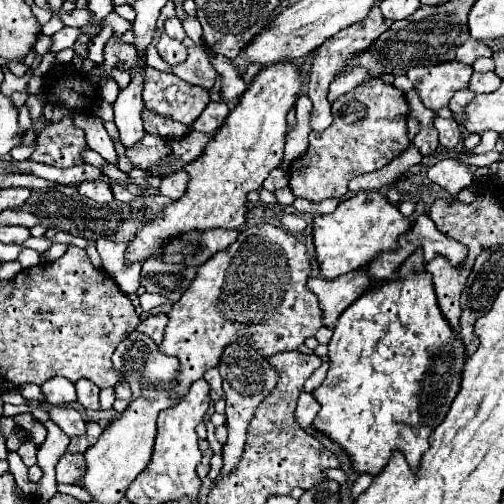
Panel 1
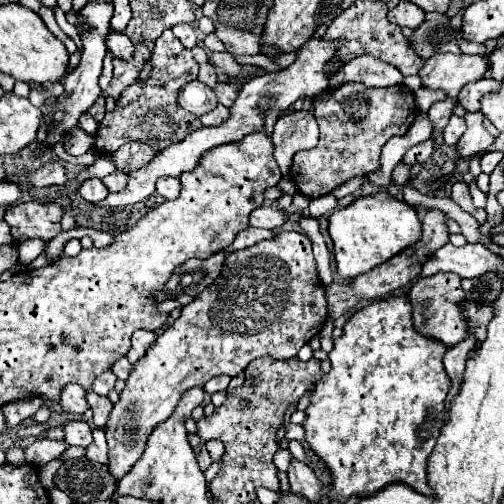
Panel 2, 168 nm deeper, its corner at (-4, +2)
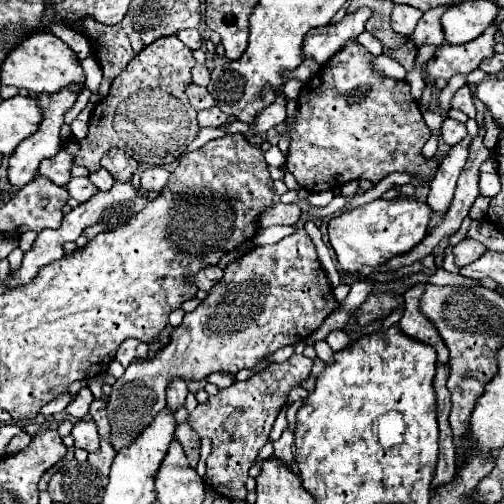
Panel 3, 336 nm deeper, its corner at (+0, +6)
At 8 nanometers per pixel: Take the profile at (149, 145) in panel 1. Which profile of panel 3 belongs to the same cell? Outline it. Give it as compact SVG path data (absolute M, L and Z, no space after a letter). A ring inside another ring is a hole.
M114 148L102 156L102 168L108 170L116 182L130 182L134 172L138 170L138 162L124 150Z

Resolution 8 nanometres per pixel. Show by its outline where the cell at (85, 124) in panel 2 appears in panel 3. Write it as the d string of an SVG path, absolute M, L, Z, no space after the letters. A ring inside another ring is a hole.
M90 102L82 112L80 116L70 124L72 126L72 132L76 136L76 140L84 140L86 138L86 132L88 132L88 120L90 120L90 110L92 110L94 102Z

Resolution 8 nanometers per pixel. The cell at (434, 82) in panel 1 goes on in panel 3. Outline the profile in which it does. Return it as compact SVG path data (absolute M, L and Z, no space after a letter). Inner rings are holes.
M492 24L486 28L482 36L476 40L462 44L462 46L438 46L434 58L426 64L426 74L436 80L436 78L446 78L450 80L454 74L470 74L472 70L478 68L478 64L484 58L494 56L494 34L498 32L498 26Z

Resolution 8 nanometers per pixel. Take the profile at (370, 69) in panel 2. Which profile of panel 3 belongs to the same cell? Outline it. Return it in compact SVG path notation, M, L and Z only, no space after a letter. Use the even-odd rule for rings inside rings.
M376 56L374 58L374 68L378 72L382 72L384 76L394 78L394 80L404 80L406 78L406 70L402 68L402 64L398 64L396 60L392 60L388 56Z

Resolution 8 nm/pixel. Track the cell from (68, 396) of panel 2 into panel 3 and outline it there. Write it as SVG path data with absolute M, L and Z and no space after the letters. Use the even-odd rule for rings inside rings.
M82 388L78 394L76 394L76 398L72 400L72 404L66 408L66 412L70 414L70 416L74 416L74 418L84 418L86 416L86 412L88 412L88 408L90 408L90 404L92 404L92 392L90 392L90 388Z

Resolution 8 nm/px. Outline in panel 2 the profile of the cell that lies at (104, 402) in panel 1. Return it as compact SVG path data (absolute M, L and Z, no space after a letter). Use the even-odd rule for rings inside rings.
M108 370L108 372L104 372L102 376L98 376L96 380L94 380L94 384L92 384L92 390L96 390L98 394L108 394L110 390L114 390L114 382L116 382L116 376Z

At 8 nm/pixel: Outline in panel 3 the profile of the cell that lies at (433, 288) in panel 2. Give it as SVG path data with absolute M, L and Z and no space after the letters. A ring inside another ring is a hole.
M420 282L404 294L404 314L398 322L398 328L412 340L432 346L438 354L438 364L448 364L448 348L440 340L436 328L432 328L432 322L426 320L424 316L420 316L420 310L418 310L418 300L420 300L424 288L426 288L426 284Z

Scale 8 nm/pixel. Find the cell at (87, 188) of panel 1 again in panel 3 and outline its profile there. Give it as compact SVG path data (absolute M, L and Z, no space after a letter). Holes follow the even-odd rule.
M72 178L66 188L70 196L78 202L86 202L96 194L96 188L92 188L92 182L88 178Z

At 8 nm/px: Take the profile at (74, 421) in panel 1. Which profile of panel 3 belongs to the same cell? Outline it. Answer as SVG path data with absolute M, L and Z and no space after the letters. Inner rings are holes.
M80 420L74 424L72 430L74 436L74 446L84 448L86 452L98 452L100 448L100 436L96 430L96 424L92 420Z

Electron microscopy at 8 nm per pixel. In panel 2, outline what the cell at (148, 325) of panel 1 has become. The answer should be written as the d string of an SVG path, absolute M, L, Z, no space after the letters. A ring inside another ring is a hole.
M136 330L132 334L132 348L128 352L128 360L130 362L138 362L146 352L148 348L156 342L156 334L150 332L150 330Z

